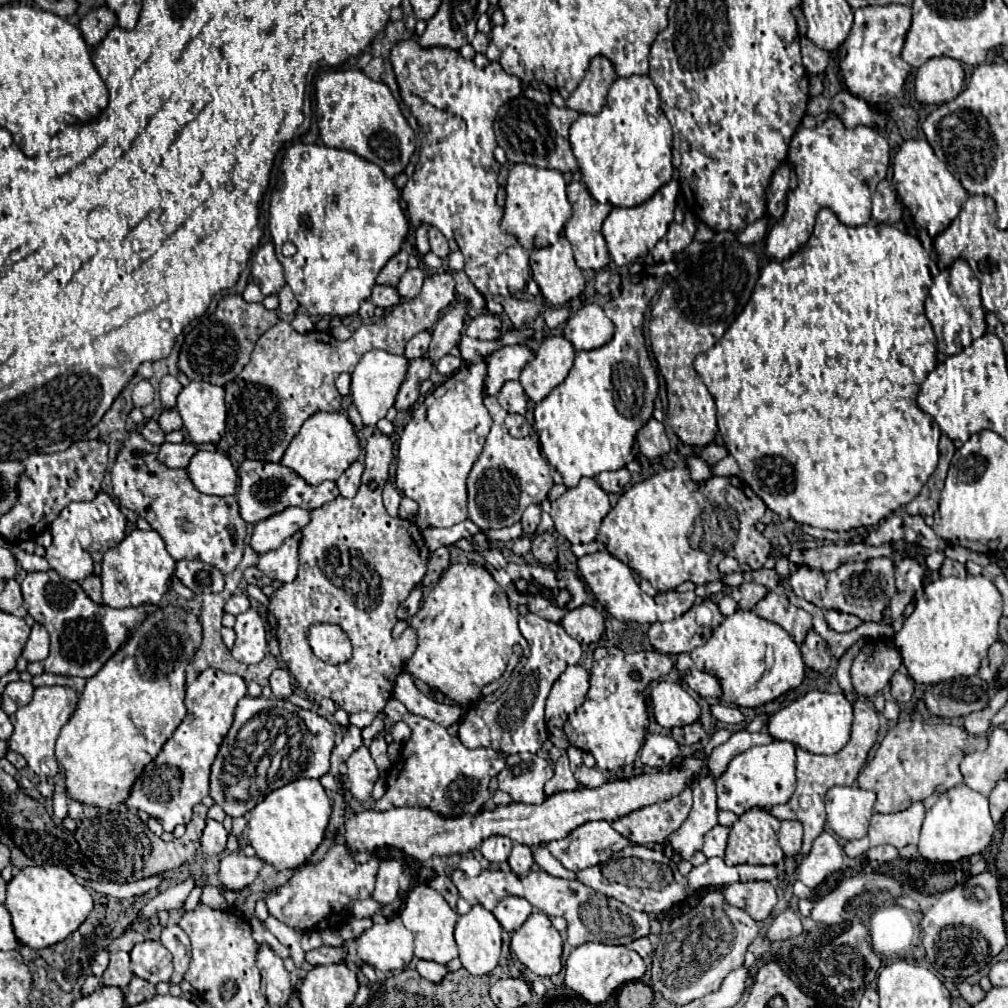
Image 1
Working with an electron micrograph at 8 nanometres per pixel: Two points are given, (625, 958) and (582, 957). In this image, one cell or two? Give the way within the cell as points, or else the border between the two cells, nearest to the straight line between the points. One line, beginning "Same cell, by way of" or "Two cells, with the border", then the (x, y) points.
Same cell, by way of (624, 951)

